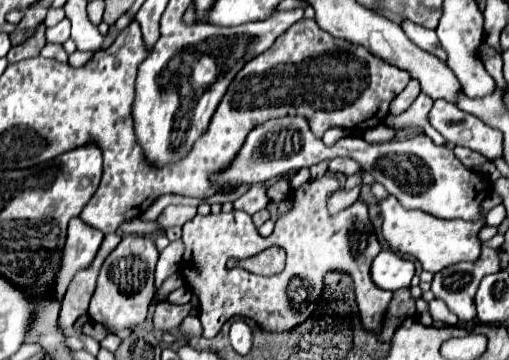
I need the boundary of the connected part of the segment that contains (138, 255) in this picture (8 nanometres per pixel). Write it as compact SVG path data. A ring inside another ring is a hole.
M123 236L119 246L107 256L99 270L97 288L89 304L89 318L103 326L123 330L141 324L147 316L147 306L153 300L153 272L159 252L147 236ZM123 278L123 290L119 284Z

